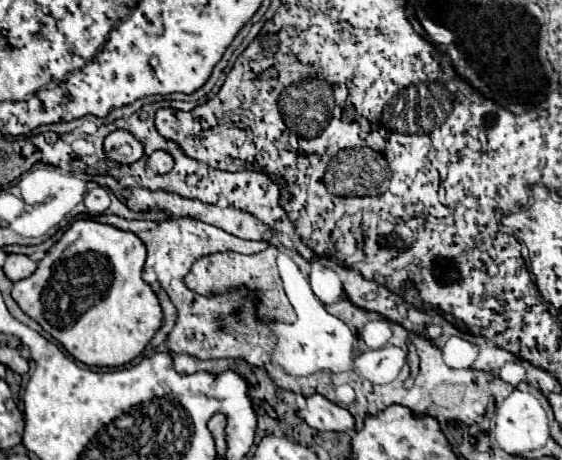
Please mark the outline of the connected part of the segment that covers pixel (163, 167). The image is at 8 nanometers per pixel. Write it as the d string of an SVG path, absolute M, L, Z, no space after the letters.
M158 150L148 158L148 166L156 172L156 174L166 174L172 170L174 166L174 158L166 152L166 150Z

